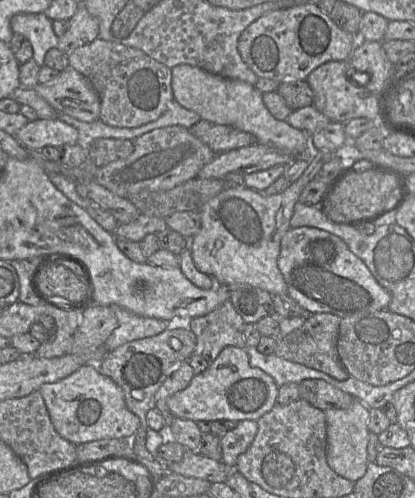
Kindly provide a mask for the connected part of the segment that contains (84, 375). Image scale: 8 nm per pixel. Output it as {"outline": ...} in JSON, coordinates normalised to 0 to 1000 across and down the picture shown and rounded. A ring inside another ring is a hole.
{"outline":[[[234,731],[202,733],[140,767],[104,771],[94,787],[133,865],[181,894],[243,882],[318,882],[337,857],[335,839],[304,815],[289,777],[243,751]]]}

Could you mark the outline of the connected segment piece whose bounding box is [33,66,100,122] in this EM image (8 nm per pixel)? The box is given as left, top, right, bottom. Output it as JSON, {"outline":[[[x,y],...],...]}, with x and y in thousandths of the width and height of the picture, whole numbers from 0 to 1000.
{"outline":[[[164,133],[130,159],[80,175],[130,221],[200,245],[241,235],[241,199],[219,165]]]}

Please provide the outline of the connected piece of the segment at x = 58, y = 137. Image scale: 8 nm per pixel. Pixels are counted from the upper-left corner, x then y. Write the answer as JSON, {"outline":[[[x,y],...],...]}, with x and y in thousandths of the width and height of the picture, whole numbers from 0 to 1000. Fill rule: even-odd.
{"outline":[[[140,237],[70,243],[41,265],[36,279],[77,303],[94,303],[111,293],[149,295],[198,287],[188,261]]]}

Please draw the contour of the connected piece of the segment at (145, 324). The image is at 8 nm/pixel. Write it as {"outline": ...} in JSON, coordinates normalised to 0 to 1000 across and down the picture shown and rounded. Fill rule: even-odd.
{"outline":[[[282,612],[265,616],[280,635],[282,659],[251,689],[255,711],[301,689],[373,675],[410,657],[407,645],[333,635]]]}

